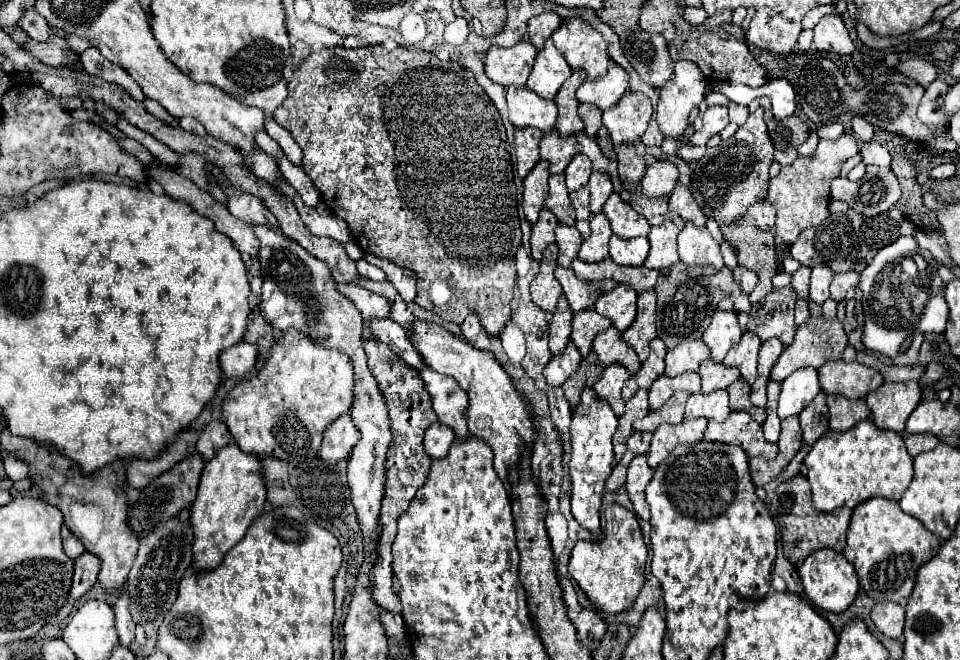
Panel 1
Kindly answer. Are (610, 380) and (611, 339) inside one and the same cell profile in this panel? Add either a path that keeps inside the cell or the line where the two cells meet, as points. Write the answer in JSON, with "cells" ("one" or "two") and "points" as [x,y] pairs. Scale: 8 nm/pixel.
{"cells":"two","points":[[604,368],[608,367],[609,365],[612,365],[613,363],[618,363],[620,366],[625,367],[625,369],[632,376]]}

